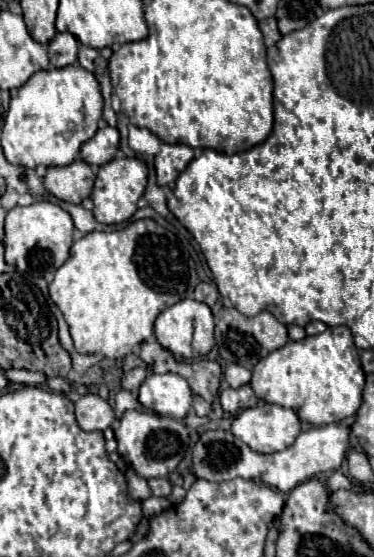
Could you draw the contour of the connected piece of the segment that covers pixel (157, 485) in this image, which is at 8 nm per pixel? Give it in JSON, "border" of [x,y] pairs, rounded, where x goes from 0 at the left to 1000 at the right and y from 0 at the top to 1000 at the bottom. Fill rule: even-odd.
{"border":[[[420,856],[420,860],[398,860],[398,878],[404,878],[404,889],[409,892],[447,892],[457,882],[452,882],[452,860],[441,856]]]}

